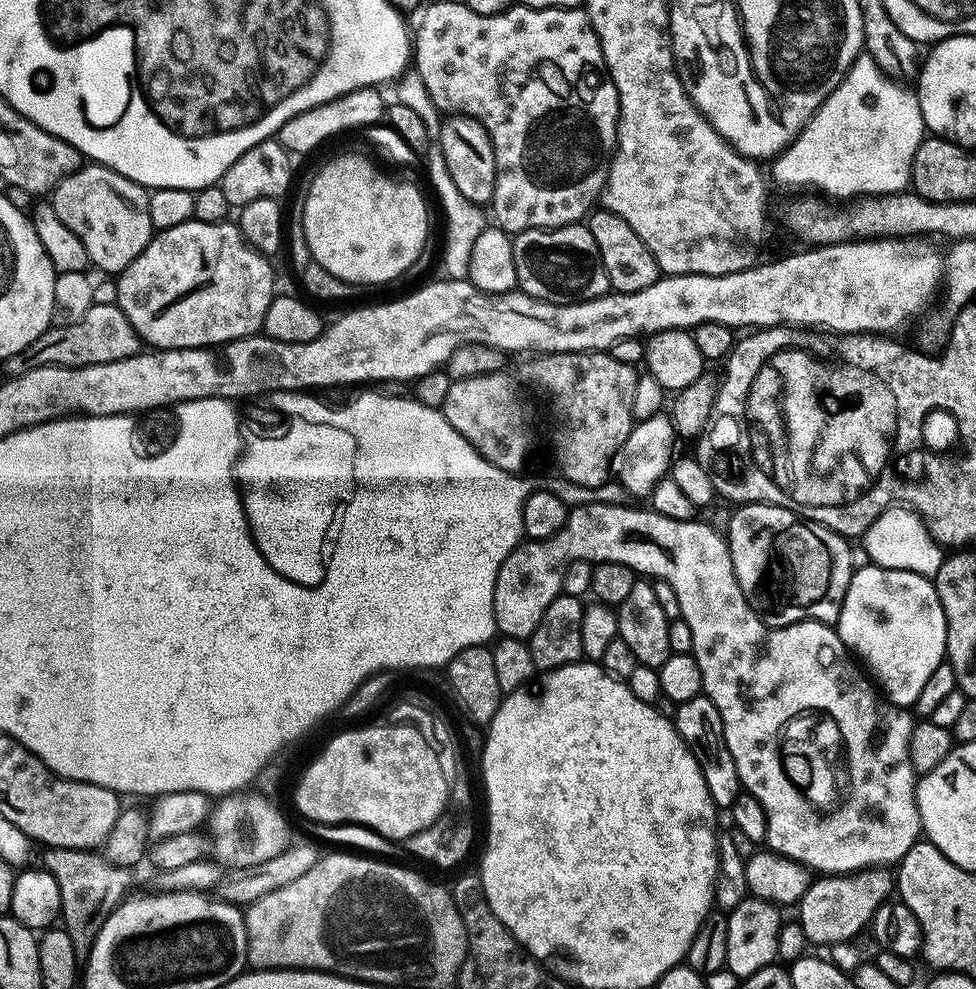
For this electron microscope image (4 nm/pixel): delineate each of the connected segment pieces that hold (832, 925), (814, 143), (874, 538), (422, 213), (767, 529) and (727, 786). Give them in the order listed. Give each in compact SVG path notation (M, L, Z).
M873 866L847 874L824 874L813 879L798 903L798 922L813 945L840 944L852 940L872 923L879 908L885 907L888 895L894 892L894 876L887 867Z
M862 54L850 66L826 102L818 106L807 126L775 157L776 176L784 184L810 184L822 188L834 198L885 196L891 192L902 192L909 187L914 154L925 138L924 119L915 91L887 76L872 56Z
M908 506L887 508L877 520L865 530L862 537L867 559L879 568L906 570L919 576L935 577L946 555L945 549L937 544L930 534L928 525L919 512Z
M336 156L316 172L304 196L304 244L318 266L326 266L334 278L363 286L396 280L424 252L428 240L428 204L412 184L387 176L364 156Z
M744 502L737 508L740 509L732 516L726 539L734 574L738 578L738 586L742 586L742 594L748 605L769 628L785 628L803 620L835 625L840 619L842 602L854 571L852 548L848 545L851 543L826 526L813 524L797 516L788 506Z
M706 695L695 696L690 698L690 702L676 705L674 723L680 737L692 749L694 758L702 770L702 778L706 778L706 788L710 790L710 796L717 809L731 809L732 803L736 801L742 789L738 778L738 766L734 766L730 746L726 746L724 741L722 714L718 714L718 706L714 706L714 702L710 702Z

